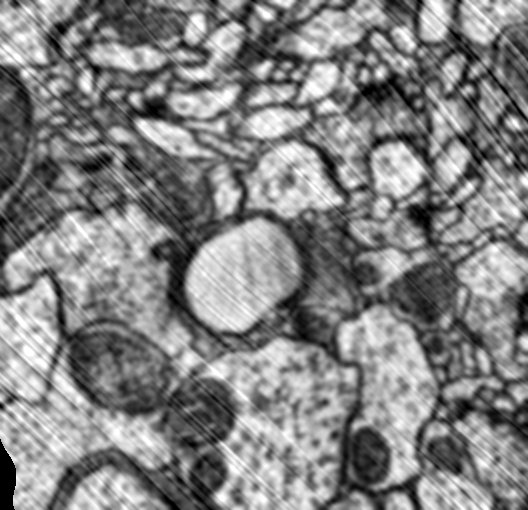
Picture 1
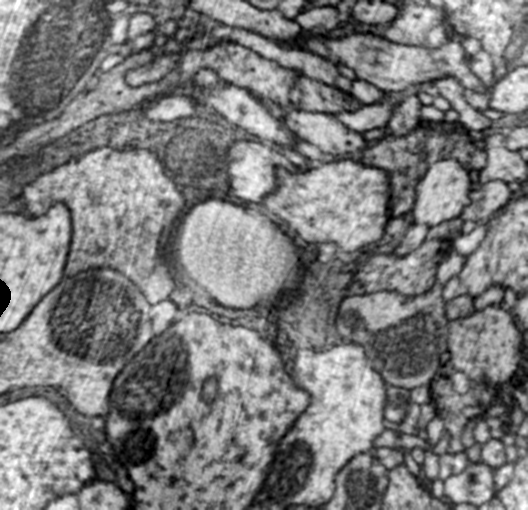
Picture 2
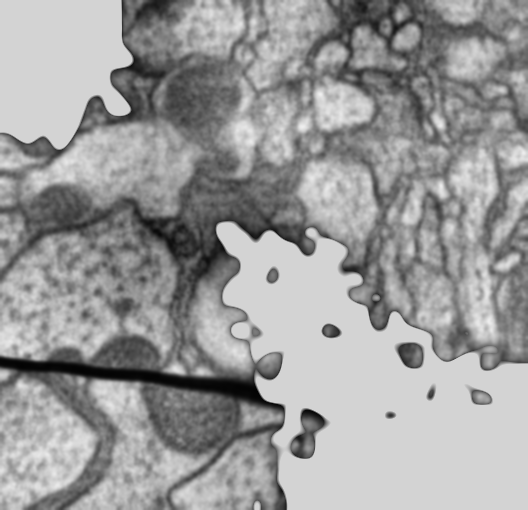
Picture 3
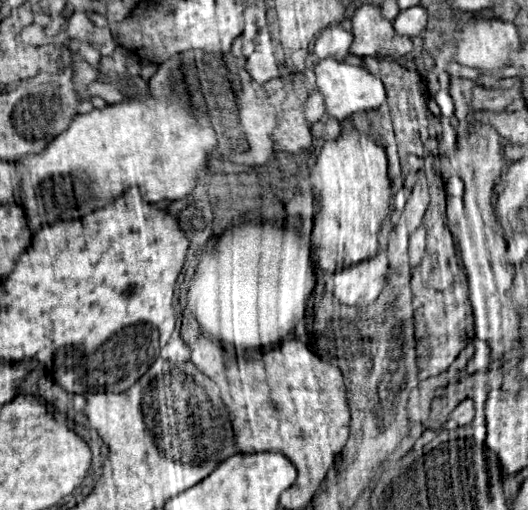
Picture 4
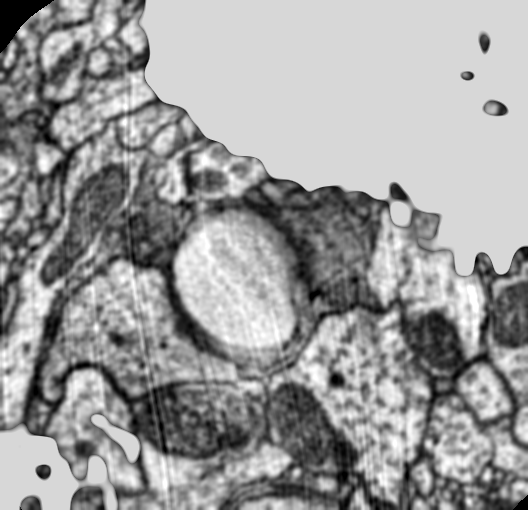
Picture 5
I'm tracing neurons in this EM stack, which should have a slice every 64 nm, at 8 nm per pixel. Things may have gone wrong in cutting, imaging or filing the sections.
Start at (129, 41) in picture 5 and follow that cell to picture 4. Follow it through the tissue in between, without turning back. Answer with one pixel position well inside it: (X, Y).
(518, 178)

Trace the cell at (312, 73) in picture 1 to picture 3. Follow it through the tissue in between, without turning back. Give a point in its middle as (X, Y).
(414, 207)

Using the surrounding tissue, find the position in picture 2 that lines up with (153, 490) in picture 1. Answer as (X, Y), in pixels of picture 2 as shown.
(75, 433)

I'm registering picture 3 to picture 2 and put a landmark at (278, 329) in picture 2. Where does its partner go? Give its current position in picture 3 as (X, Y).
(189, 244)

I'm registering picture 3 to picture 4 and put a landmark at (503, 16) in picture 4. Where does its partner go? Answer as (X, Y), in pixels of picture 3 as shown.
(495, 32)

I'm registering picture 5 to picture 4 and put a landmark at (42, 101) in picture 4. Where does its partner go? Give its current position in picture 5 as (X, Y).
(523, 307)

